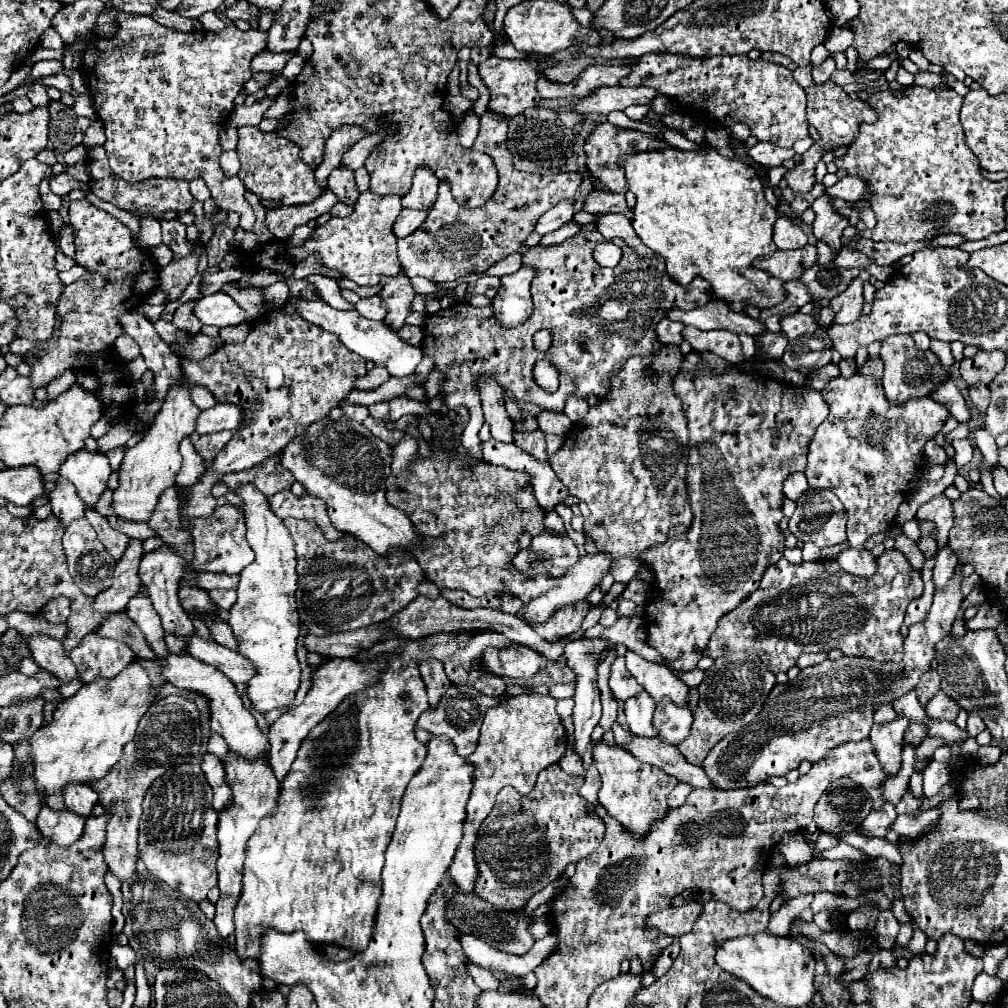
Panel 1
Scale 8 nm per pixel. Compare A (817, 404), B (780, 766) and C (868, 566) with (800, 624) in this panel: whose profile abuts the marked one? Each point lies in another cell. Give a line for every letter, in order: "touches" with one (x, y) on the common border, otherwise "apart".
A: touches (740, 603)
B: touches (881, 660)
C: touches (865, 577)

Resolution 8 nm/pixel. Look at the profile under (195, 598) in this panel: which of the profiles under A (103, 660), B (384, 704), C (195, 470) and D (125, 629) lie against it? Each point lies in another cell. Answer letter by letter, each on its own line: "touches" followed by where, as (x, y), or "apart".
A: apart
B: apart
C: apart
D: apart

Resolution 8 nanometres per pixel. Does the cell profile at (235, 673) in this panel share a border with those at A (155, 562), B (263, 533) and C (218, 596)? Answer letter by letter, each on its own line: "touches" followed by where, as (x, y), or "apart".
A: touches (186, 641)
B: touches (251, 665)
C: apart

